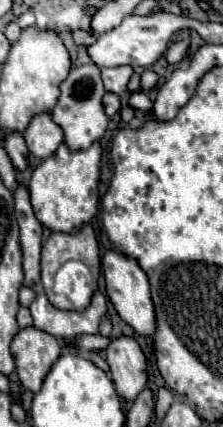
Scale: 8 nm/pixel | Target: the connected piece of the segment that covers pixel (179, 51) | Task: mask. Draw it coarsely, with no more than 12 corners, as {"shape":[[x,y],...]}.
{"shape":[[177,41],[165,53],[169,65],[185,57],[189,41]]}

